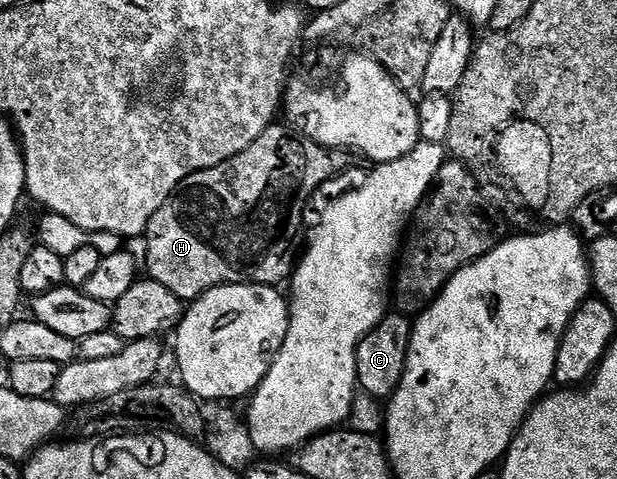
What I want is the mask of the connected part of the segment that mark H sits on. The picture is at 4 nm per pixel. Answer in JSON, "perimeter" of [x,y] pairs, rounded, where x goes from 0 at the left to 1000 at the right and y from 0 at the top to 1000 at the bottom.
{"perimeter":[[[442,261],[436,269],[429,269],[429,278],[423,278],[423,286],[417,286],[417,294],[410,294],[410,303],[404,303],[404,311],[384,319],[384,328],[371,328],[371,336],[365,336],[358,344],[345,344],[339,353],[313,361],[271,413],[267,428],[261,428],[261,436],[254,436],[254,445],[248,445],[248,453],[241,461],[235,484],[235,501],[238,499],[238,549],[235,541],[235,566],[241,580],[261,595],[267,595],[267,603],[274,603],[287,622],[298,628],[324,624],[339,603],[363,599],[373,591],[452,595],[457,582],[459,589],[470,585],[481,555],[481,524],[478,532],[476,516],[478,497],[483,495],[485,480],[491,474],[491,438],[496,436],[498,422],[509,411],[511,397],[522,382],[533,380],[548,357],[561,353],[566,324],[561,313],[532,311],[517,299],[509,299],[507,292],[486,282],[483,273],[473,269],[470,263],[452,263]]]}

